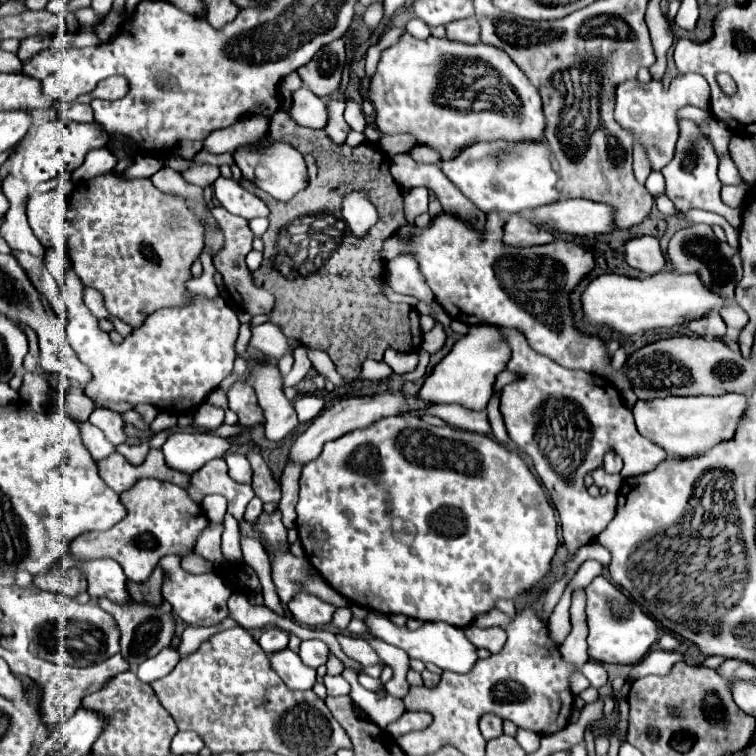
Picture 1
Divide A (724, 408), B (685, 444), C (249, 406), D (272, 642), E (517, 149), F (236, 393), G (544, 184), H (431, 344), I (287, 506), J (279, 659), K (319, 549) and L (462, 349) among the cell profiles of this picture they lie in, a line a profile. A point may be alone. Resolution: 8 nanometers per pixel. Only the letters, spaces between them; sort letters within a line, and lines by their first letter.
A B
C F
D
E G
H
I
J
K
L

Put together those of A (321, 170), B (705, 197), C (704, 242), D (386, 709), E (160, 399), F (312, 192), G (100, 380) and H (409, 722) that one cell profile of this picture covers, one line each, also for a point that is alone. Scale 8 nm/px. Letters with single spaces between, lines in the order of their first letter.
A F
B
C
D
E G
H

